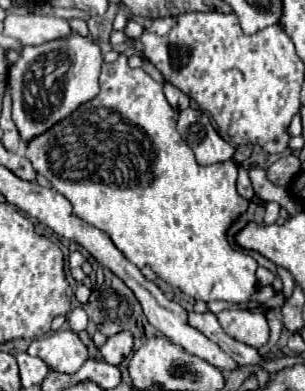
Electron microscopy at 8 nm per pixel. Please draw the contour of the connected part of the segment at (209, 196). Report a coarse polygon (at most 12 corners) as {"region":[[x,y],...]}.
{"region":[[126,56],[26,146],[78,218],[204,302],[282,308],[200,166]]}

